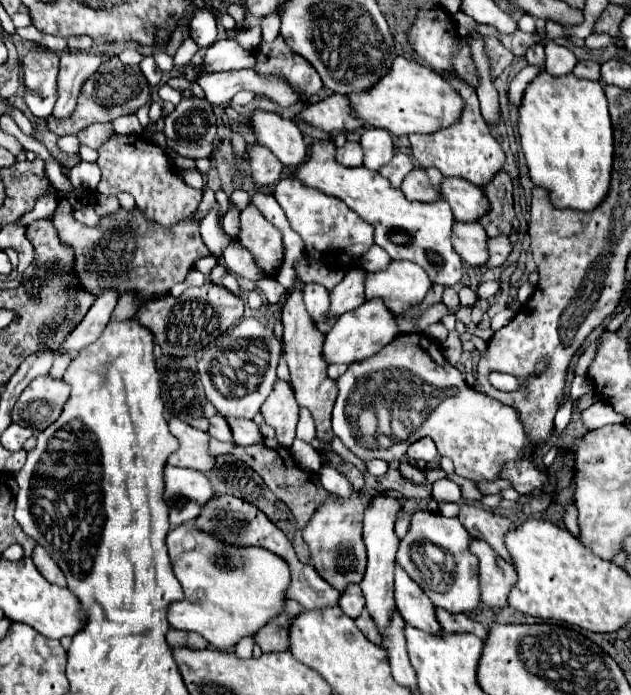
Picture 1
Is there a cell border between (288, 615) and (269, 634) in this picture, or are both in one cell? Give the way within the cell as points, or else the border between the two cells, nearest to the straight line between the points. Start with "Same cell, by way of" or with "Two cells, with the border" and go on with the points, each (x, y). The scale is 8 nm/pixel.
Same cell, by way of (276, 622)

